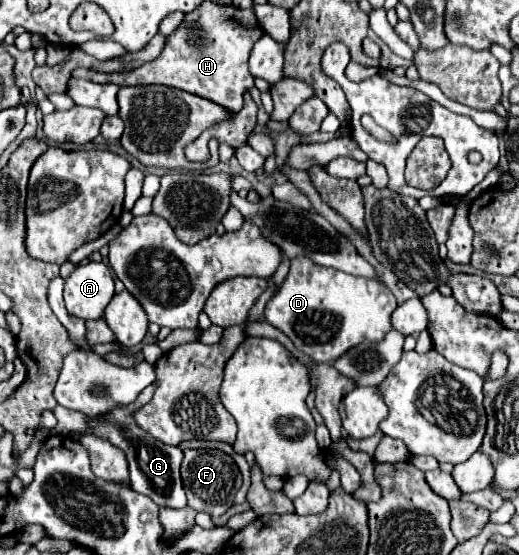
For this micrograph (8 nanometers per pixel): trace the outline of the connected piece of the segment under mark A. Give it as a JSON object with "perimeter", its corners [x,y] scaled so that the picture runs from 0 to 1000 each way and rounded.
{"perimeter":[[[171,472],[148,483],[125,505],[125,555],[133,566],[183,577],[198,573],[198,559],[218,533],[218,490],[198,472]]]}

